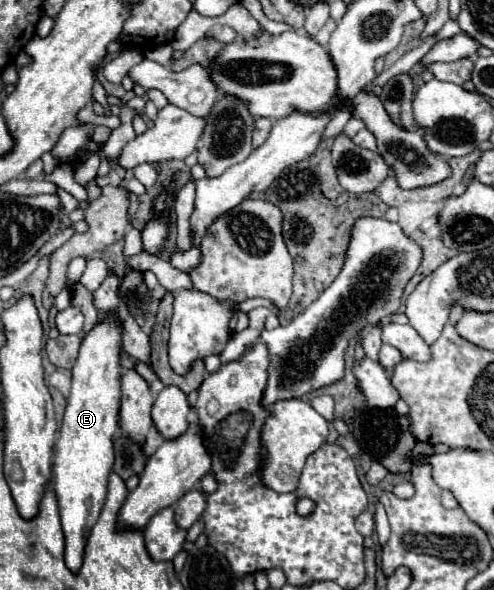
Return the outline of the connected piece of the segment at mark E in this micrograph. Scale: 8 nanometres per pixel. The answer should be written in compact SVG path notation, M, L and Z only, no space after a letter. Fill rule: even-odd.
M114 311L102 313L100 321L86 333L80 355L72 367L72 391L68 397L60 441L54 449L54 493L58 497L62 529L66 535L66 565L78 573L86 537L98 521L106 499L108 475L114 463L112 437L120 417L120 355L122 355L122 321Z

